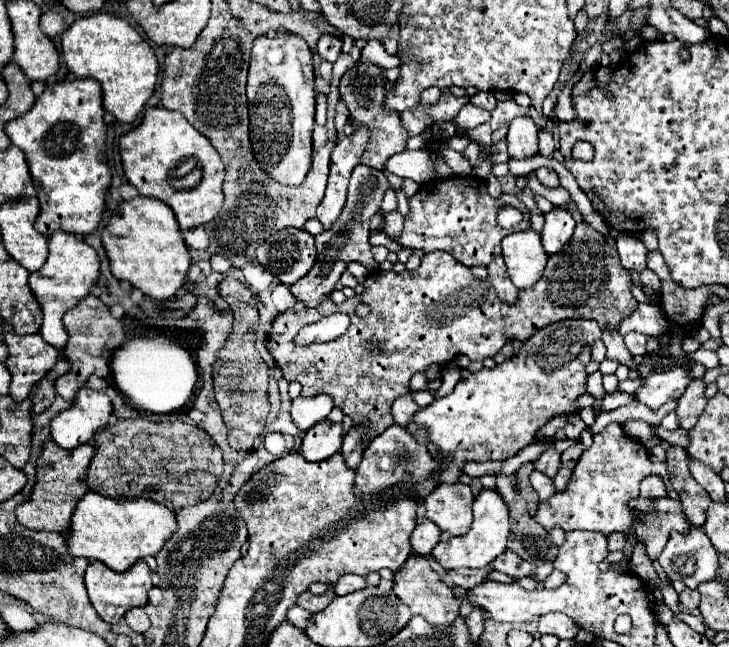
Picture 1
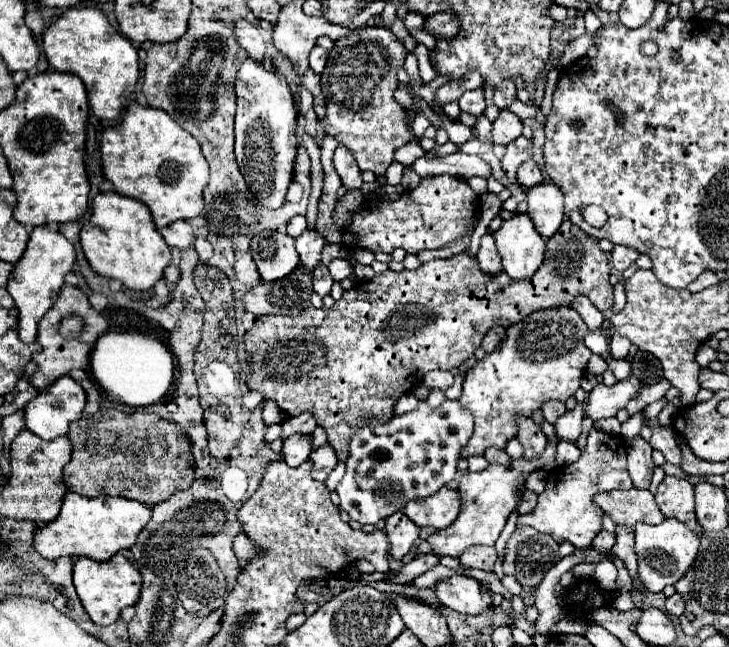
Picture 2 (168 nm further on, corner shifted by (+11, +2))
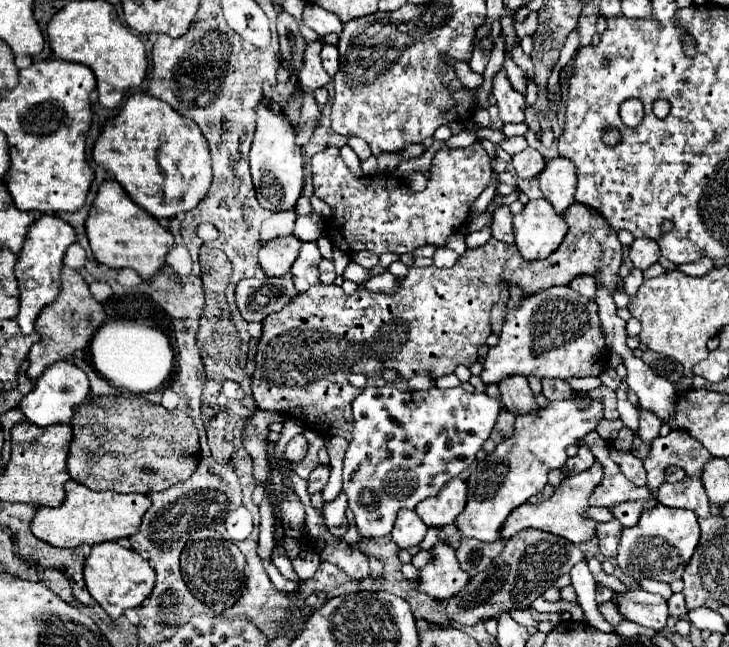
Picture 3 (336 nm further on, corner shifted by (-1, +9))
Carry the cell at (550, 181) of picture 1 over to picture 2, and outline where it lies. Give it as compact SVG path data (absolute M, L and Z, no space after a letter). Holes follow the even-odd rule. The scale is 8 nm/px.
M526 161L526 163L522 163L520 169L518 169L518 181L520 181L524 187L528 187L528 189L540 185L540 181L544 181L544 177L542 177L542 171L540 171L538 163L536 163L536 161Z

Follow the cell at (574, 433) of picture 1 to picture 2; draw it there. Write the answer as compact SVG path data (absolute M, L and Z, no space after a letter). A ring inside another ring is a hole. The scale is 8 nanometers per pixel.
M550 401L550 403L544 403L542 413L544 413L544 417L546 417L548 423L556 423L556 421L566 413L566 405L564 405L564 403Z

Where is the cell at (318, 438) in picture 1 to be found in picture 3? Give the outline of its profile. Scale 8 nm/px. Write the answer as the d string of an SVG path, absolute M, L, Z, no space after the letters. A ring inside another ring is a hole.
M298 434L298 436L294 436L294 438L288 442L284 456L286 456L288 462L300 462L300 460L304 458L304 454L306 454L306 448L308 448L306 438L304 438L302 434Z

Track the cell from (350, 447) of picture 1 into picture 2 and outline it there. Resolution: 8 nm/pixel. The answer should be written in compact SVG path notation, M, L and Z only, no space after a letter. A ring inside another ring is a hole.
M324 445L324 447L316 449L316 451L312 453L310 461L314 463L312 475L314 475L316 479L320 479L320 481L324 481L324 479L328 477L328 473L332 473L334 467L336 467L336 463L338 463L332 445Z

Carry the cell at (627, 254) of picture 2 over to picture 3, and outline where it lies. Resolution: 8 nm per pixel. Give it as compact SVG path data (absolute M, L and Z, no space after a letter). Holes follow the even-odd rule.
M640 238L640 240L634 240L634 244L630 246L630 260L640 270L646 270L652 264L656 264L658 258L660 258L660 250L652 240Z

